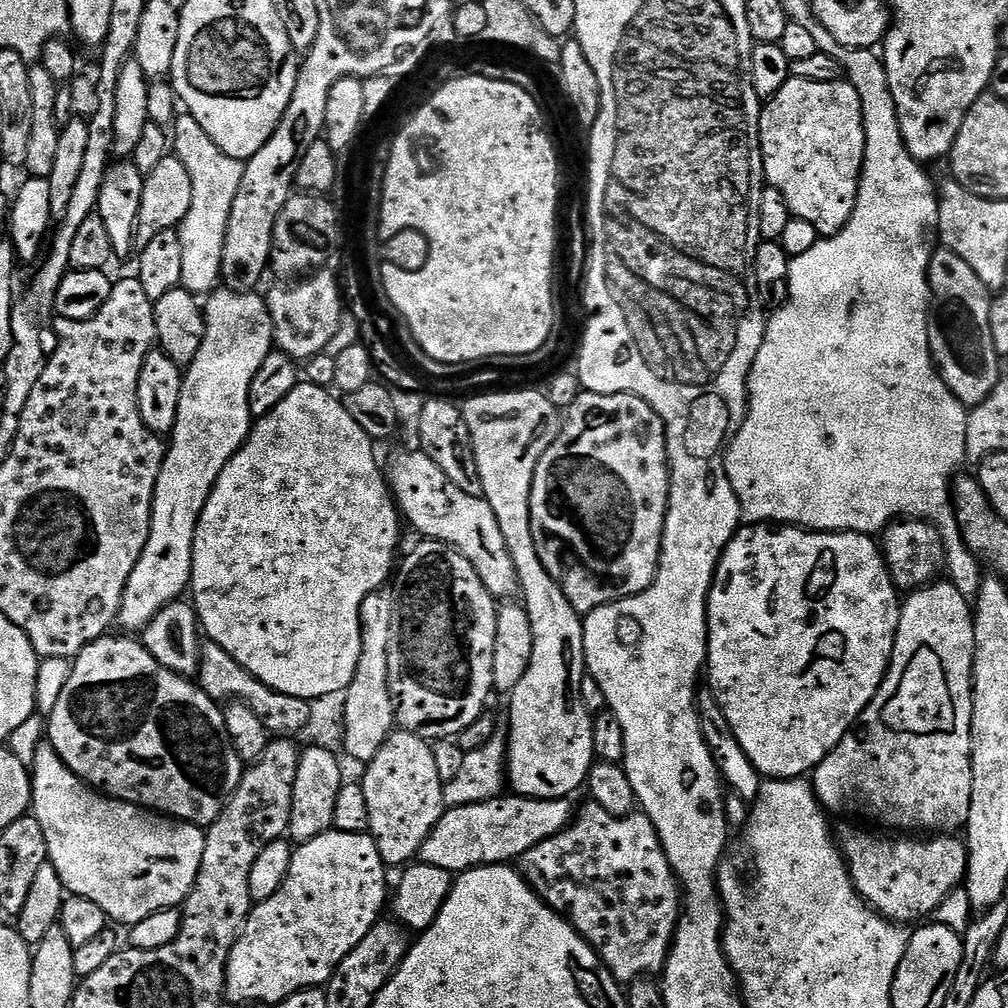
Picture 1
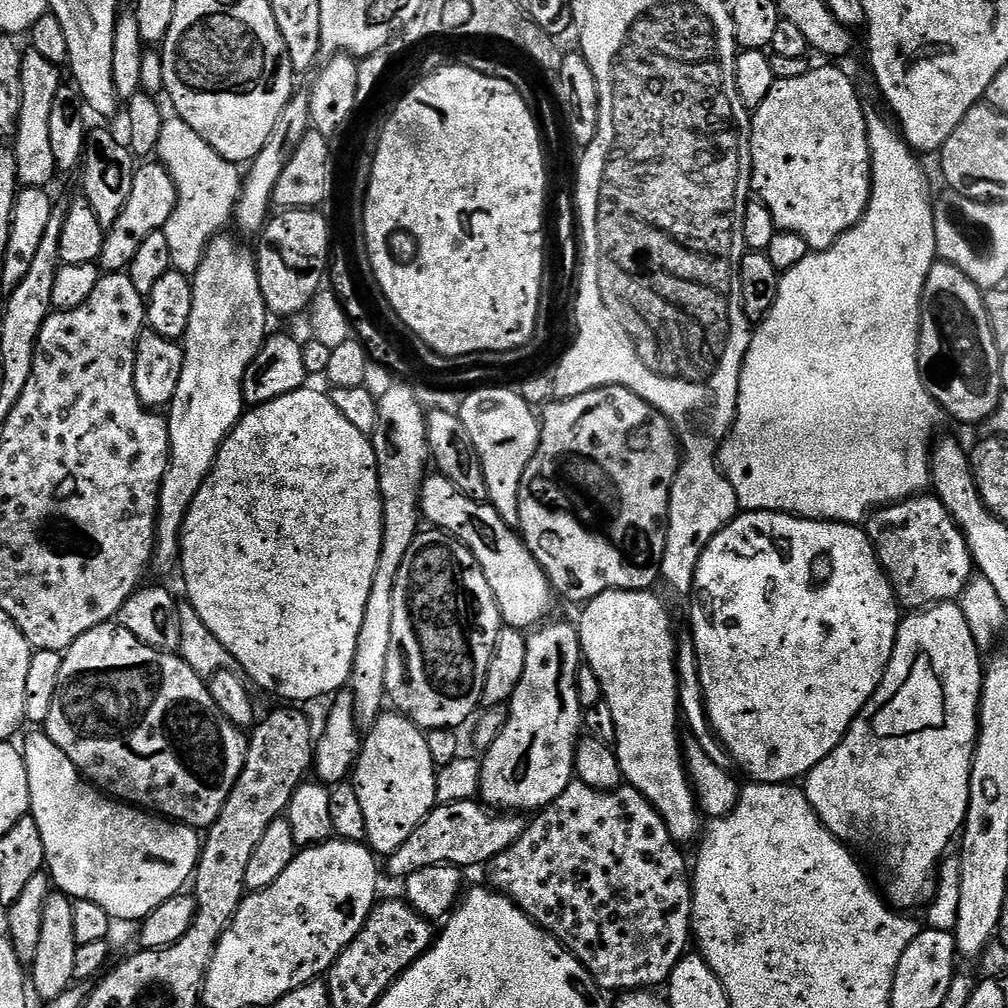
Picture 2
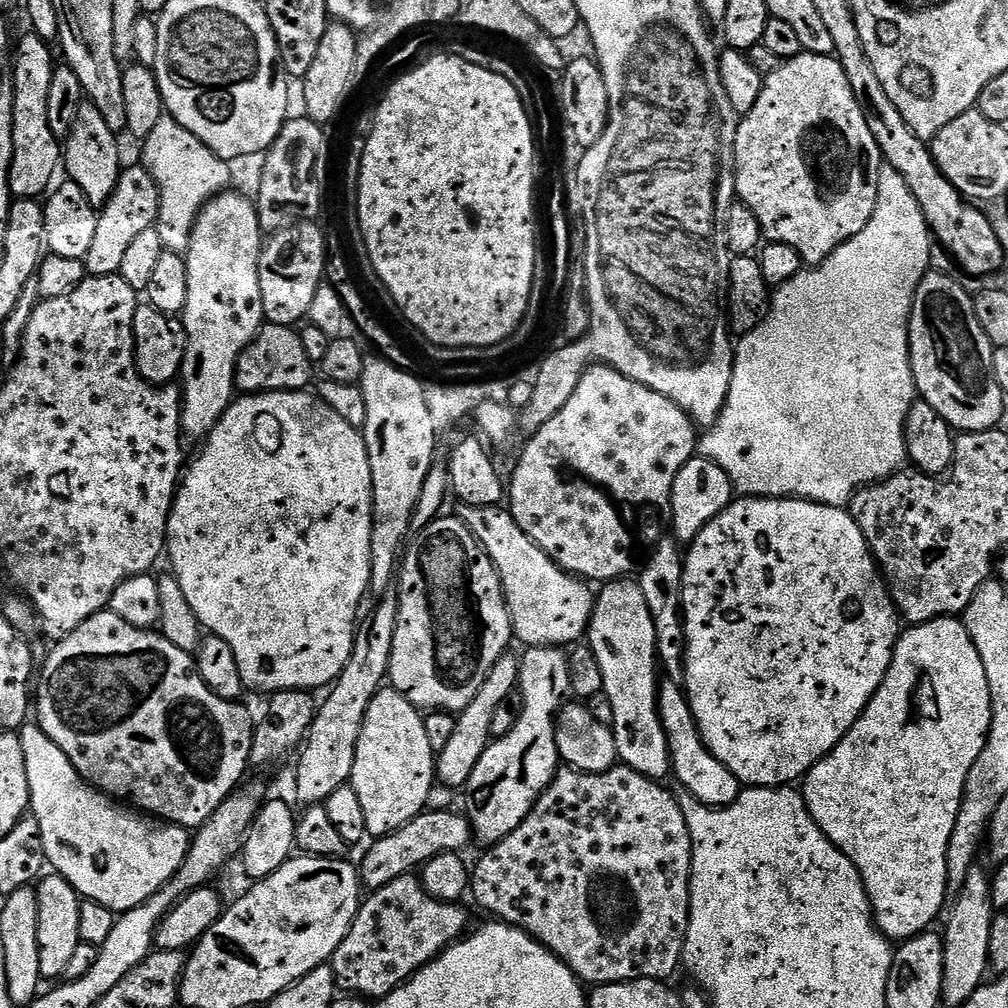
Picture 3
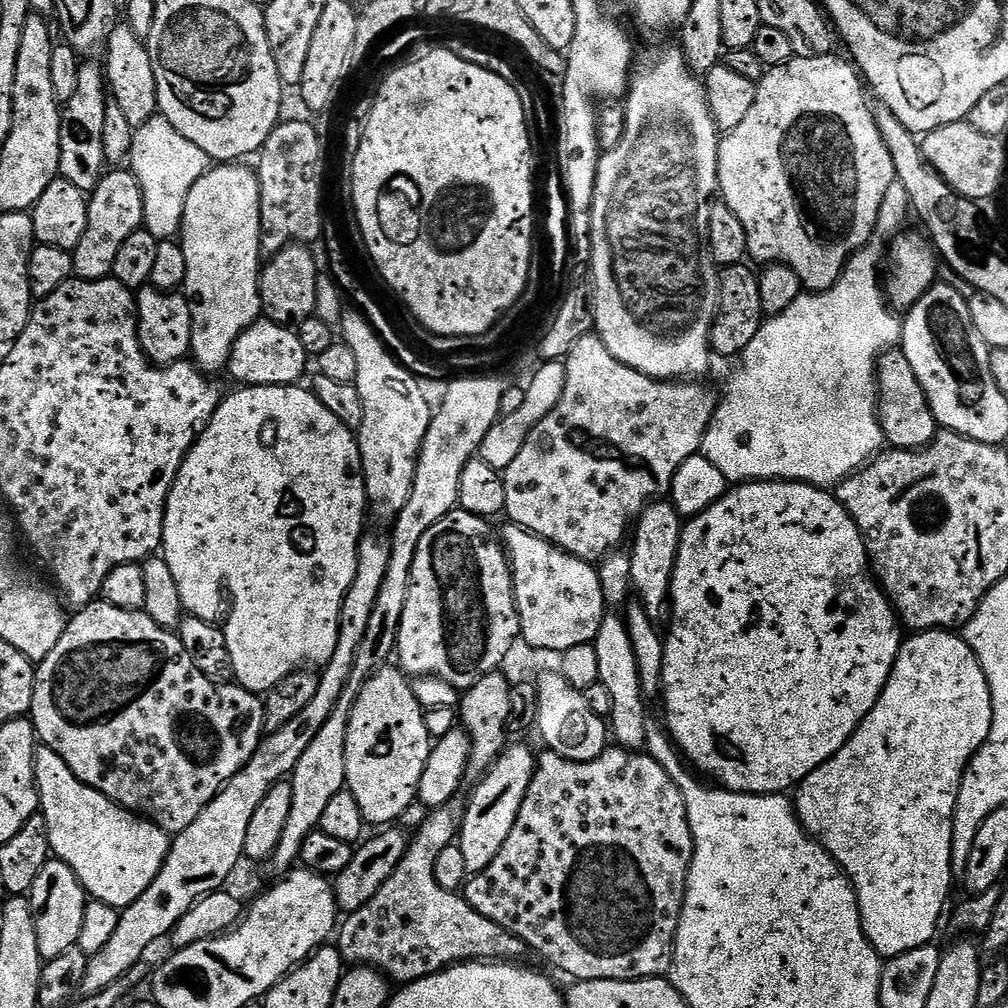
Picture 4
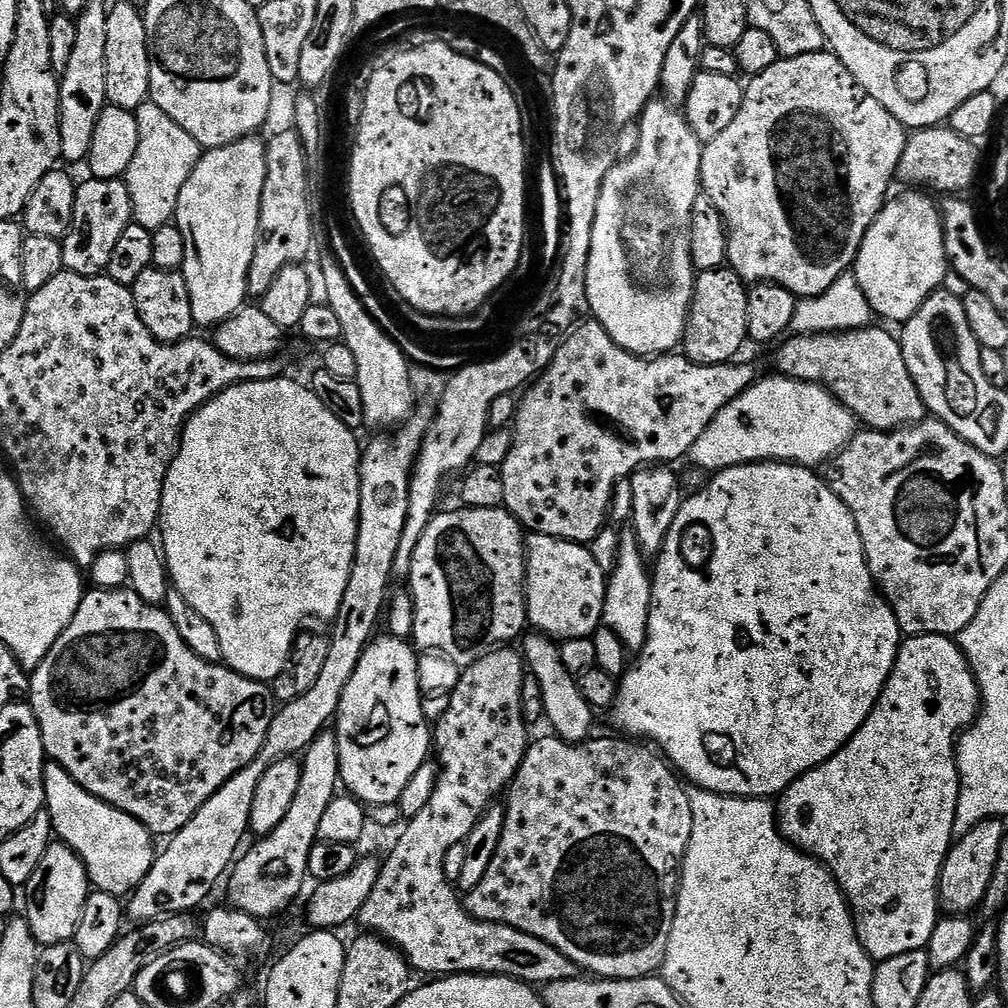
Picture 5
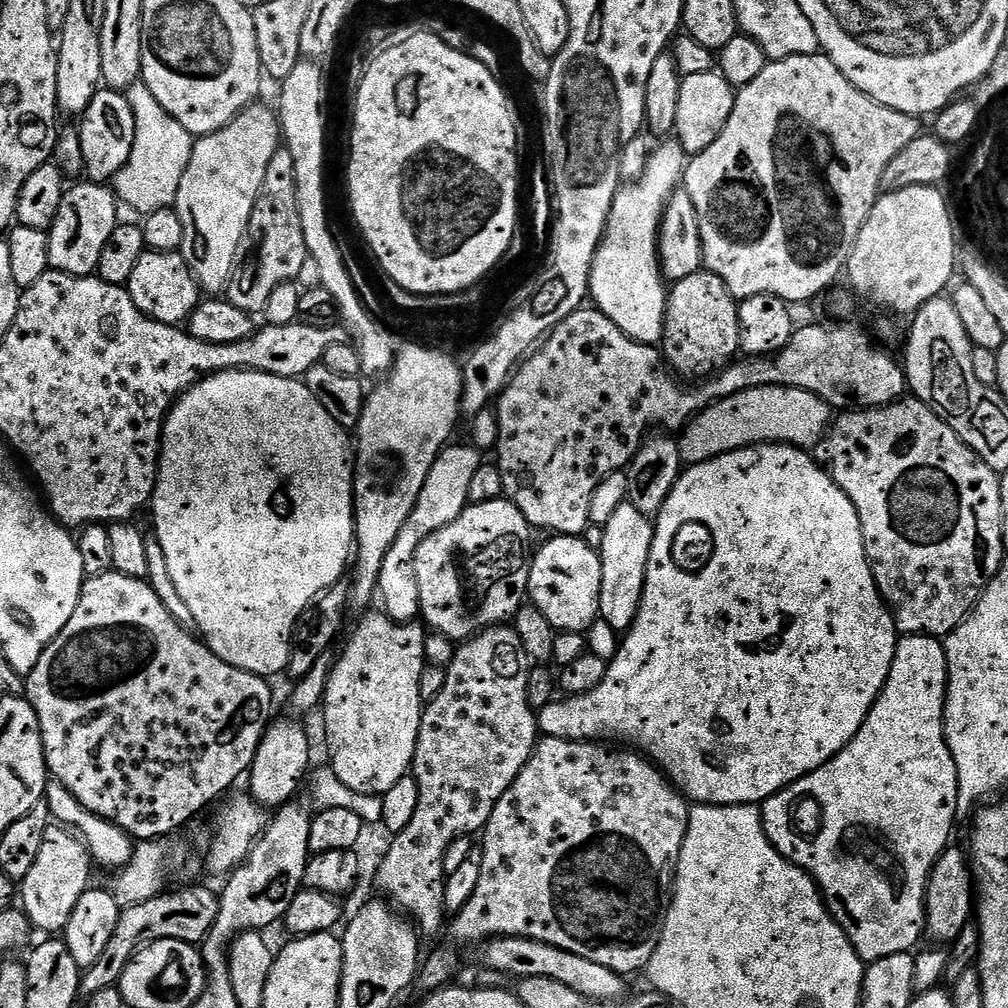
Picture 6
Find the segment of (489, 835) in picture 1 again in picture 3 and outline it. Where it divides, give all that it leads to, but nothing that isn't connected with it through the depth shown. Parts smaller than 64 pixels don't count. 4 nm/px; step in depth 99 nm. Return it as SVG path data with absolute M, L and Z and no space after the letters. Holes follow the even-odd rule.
M425 810L419 816L415 816L406 826L402 826L389 836L381 836L373 839L367 845L368 853L364 861L359 861L358 871L363 887L368 890L375 890L394 882L394 878L415 873L423 869L430 858L438 858L443 852L465 851L468 843L473 843L474 833L472 825L468 823L467 815L456 813L456 810L445 810L434 812ZM416 868L416 869L415 869Z

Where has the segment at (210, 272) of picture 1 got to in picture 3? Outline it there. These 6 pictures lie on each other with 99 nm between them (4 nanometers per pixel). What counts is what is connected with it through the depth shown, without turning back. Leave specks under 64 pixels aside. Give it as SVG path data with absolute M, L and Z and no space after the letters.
M167 114L160 119L158 126L154 126L153 132L142 142L142 148L144 148L142 167L152 175L160 191L160 209L154 225L158 230L158 238L162 238L162 246L165 250L187 253L198 214L208 201L220 195L231 185L228 184L232 180L232 172L228 169L231 168L229 161L215 156L202 141L194 138L194 134L190 134L190 130L186 130L186 126L182 126L174 117Z

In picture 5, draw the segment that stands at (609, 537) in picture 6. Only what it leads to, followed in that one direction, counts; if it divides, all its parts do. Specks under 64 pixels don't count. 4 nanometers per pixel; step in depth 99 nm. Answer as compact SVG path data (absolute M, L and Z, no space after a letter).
M631 530L623 531L620 535L619 550L617 552L617 562L614 569L611 570L607 579L607 592L603 600L603 625L624 644L627 651L639 653L644 648L646 638L648 637L649 606L652 604L651 577L646 564L645 557L637 546L637 538Z

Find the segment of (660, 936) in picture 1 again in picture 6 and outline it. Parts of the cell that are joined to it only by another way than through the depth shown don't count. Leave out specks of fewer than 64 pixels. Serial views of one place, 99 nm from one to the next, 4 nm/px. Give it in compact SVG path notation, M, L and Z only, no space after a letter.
M544 736L543 739L537 743L535 750L532 751L532 757L526 762L526 766L518 774L518 778L514 778L514 782L506 790L506 794L502 794L502 798L498 798L498 806L494 806L494 810L488 819L487 826L482 829L484 845L479 845L478 848L478 851L482 854L482 874L478 874L478 886L475 888L474 894L470 894L470 902L466 902L466 906L462 906L462 910L455 913L450 920L450 932L452 928L452 936L458 943L476 944L475 946L480 946L489 940L496 939L497 936L517 936L518 938L530 938L531 940L537 940L538 942L546 942L550 946L558 946L562 950L570 950L570 954L582 954L582 958L590 958L590 962L598 962L598 966L610 966L610 970L614 970L621 974L636 972L639 968L640 971L647 969L650 958L654 954L654 950L660 941L660 935L664 929L664 919L668 913L668 906L672 902L672 894L676 882L676 862L680 859L682 842L686 838L690 804L689 801L673 787L667 775L661 772L655 764L645 759L643 755L637 754L632 750L620 750L624 752L615 752L612 748L615 747L605 746L600 742L563 740L562 738L554 738L553 736Z

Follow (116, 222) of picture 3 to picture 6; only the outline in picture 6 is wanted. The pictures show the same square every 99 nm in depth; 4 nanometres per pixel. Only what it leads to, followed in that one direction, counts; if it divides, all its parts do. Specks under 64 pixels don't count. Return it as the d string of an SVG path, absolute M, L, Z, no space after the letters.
M83 182L65 191L62 206L58 206L58 218L54 218L48 229L50 242L49 269L65 272L71 276L90 276L96 272L98 262L102 262L102 250L106 250L106 242L110 242L110 234L114 234L118 217L116 193L108 184Z

